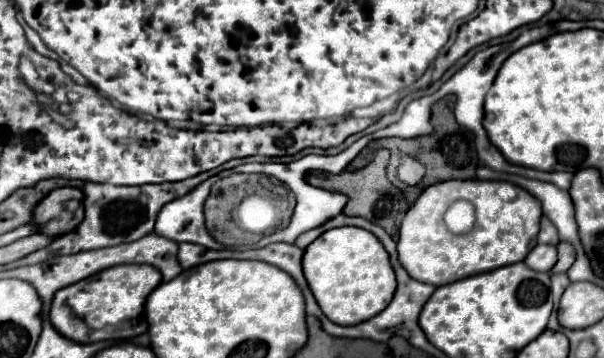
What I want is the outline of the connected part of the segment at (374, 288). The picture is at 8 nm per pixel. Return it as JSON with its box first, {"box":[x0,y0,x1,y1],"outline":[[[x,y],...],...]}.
{"box":[302,227,396,325],"outline":[[[336,227],[320,235],[306,247],[302,267],[316,303],[336,325],[356,325],[378,315],[396,291],[388,253],[370,231],[360,227]]]}

